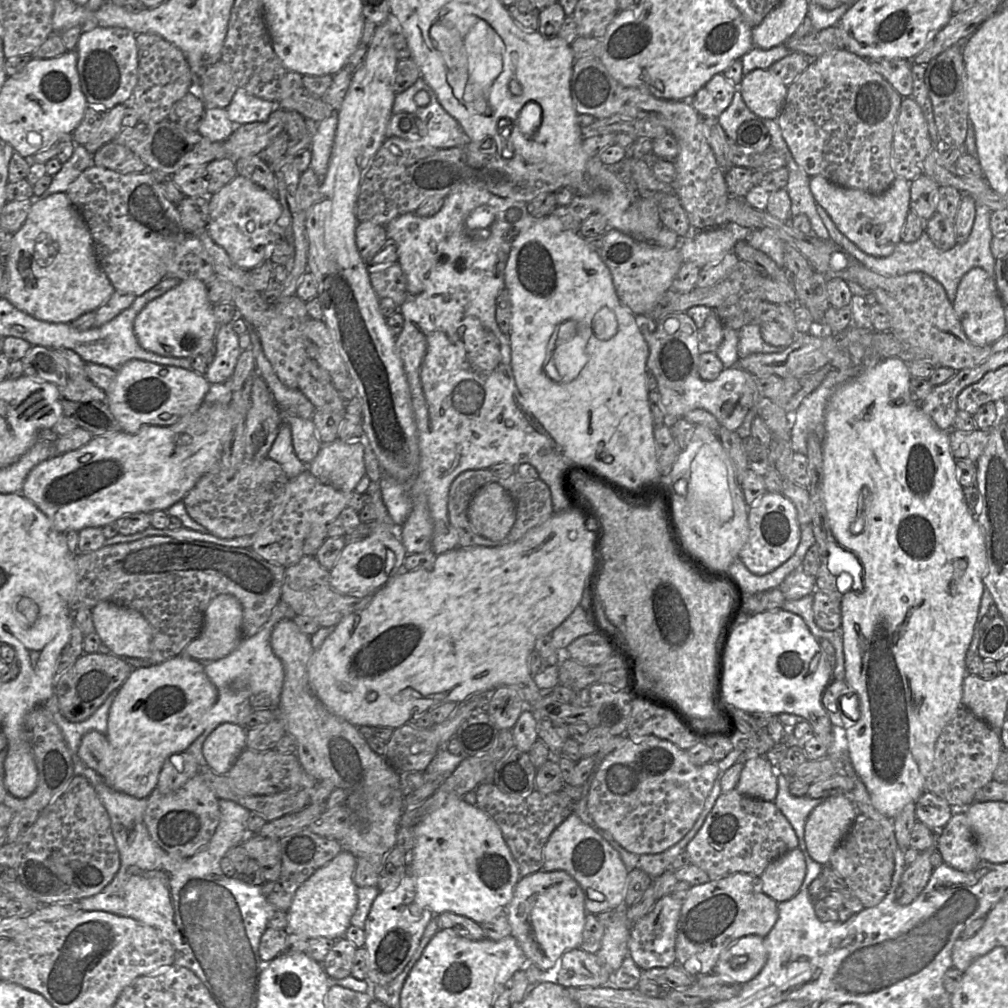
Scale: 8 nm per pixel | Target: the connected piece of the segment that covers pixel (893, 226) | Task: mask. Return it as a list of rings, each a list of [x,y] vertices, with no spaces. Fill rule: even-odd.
[[[821,175],[810,177],[811,193],[836,227],[862,251],[879,257],[890,255],[901,241],[901,230],[910,210],[910,181],[896,176],[887,190],[873,194],[835,184]]]

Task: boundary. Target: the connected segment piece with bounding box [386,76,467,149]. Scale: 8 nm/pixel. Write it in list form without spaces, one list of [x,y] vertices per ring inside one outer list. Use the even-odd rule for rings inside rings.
[[[422,76],[411,87],[396,94],[386,135],[387,138],[400,137],[436,149],[449,149],[467,143],[467,135],[460,124],[443,108],[433,89]],[[419,91],[425,91],[429,95],[429,103],[425,106],[419,106],[415,102],[415,96]]]

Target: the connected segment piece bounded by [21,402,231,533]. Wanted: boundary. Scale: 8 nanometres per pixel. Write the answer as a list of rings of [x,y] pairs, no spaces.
[[[203,403],[200,408],[171,426],[143,426],[136,434],[118,432],[94,437],[81,448],[56,455],[35,466],[28,474],[22,495],[30,500],[60,533],[86,527],[104,527],[125,514],[166,511],[195,486],[220,461],[231,430],[228,404]]]

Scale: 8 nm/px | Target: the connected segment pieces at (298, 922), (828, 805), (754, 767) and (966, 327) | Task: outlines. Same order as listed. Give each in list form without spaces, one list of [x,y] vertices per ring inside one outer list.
[[[341,850],[297,889],[287,912],[288,925],[285,930],[288,934],[297,934],[307,940],[318,937],[344,938],[358,902],[357,887],[353,882],[356,862],[354,855]]]
[[[845,794],[829,796],[817,805],[807,818],[804,831],[811,858],[828,865],[835,848],[853,825],[858,810]]]
[[[764,756],[747,760],[735,789],[742,795],[774,802],[778,783],[773,766]]]
[[[974,267],[964,274],[952,304],[964,333],[972,343],[992,346],[1004,334],[1007,323],[1004,317],[1003,302],[994,278],[983,268]]]

